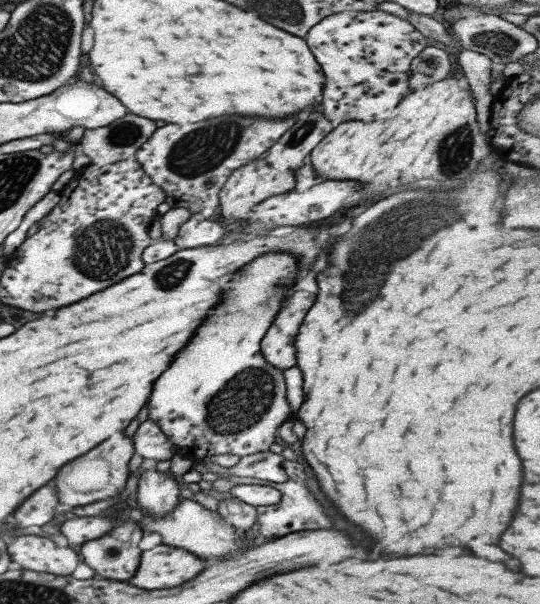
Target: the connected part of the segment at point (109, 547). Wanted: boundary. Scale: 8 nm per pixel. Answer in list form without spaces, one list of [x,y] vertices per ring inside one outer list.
[[[127,521],[107,535],[85,543],[81,547],[83,561],[101,577],[127,581],[139,567],[141,549],[137,547],[137,543],[141,541],[141,537],[143,533],[137,523]]]

